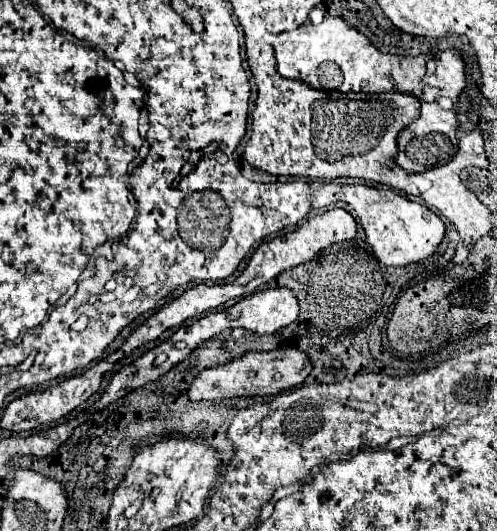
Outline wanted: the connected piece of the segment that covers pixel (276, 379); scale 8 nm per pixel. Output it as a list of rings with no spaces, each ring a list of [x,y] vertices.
[[[276,348],[270,352],[250,350],[244,356],[236,356],[222,366],[212,366],[202,370],[190,390],[190,400],[220,400],[220,398],[238,398],[238,396],[266,396],[278,394],[280,390],[298,386],[310,374],[312,364],[308,356],[296,348]]]

